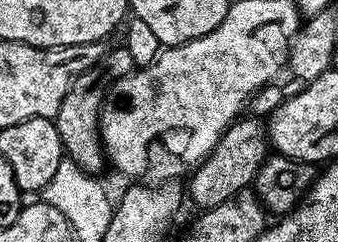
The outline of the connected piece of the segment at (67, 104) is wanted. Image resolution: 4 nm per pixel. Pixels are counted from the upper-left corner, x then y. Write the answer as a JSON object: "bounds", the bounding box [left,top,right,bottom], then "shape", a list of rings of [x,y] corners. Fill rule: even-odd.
{"bounds":[55,47,134,175],"shape":[[[124,47],[110,48],[103,55],[103,59],[99,59],[99,63],[95,63],[95,67],[83,71],[83,75],[79,75],[75,79],[71,91],[67,91],[63,103],[59,103],[59,111],[55,120],[59,139],[65,148],[65,156],[83,171],[97,175],[100,174],[101,168],[106,168],[107,158],[105,147],[101,144],[99,120],[101,106],[104,104],[105,94],[113,86],[113,82],[118,81],[120,77],[126,77],[128,73],[133,72],[134,68],[131,51],[127,51]]]}

